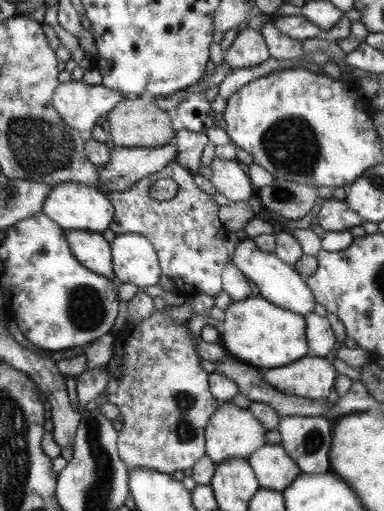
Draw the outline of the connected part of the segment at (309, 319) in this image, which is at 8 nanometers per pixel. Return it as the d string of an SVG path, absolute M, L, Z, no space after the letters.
M312 311L304 317L307 323L308 355L323 358L335 347L335 335L328 319Z

